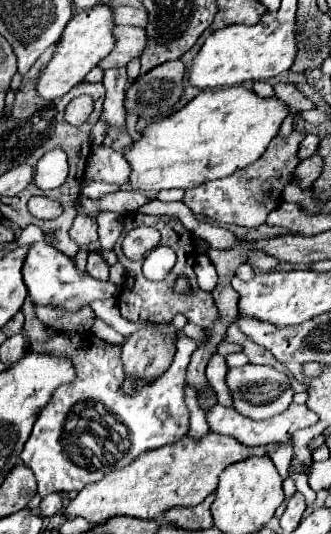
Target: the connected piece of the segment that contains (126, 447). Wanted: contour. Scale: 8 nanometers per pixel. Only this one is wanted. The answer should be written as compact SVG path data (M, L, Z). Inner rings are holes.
M57 332L49 342L31 344L29 348L67 354L77 368L77 378L71 384L59 386L49 406L41 410L21 452L21 462L29 466L37 478L39 496L59 490L81 490L83 486L97 482L109 470L127 466L137 458L137 454L173 444L189 432L189 412L183 402L183 386L189 358L197 348L191 338L179 336L177 352L169 370L153 384L141 384L135 396L119 392L125 378L119 358L121 346L103 342L93 332ZM67 422L75 422L75 428L69 430Z

